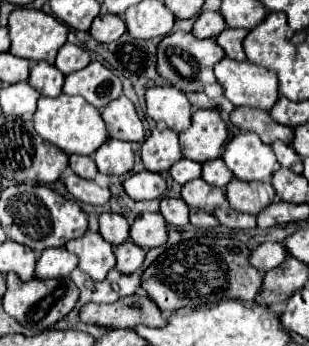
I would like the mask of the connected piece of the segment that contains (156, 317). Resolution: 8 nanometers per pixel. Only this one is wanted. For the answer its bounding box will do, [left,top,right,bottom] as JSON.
[79,293,167,329]

